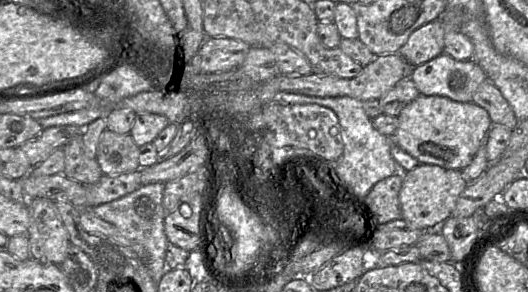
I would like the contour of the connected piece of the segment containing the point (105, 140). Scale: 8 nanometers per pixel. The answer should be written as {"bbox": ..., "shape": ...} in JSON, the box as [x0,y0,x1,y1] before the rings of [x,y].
{"bbox":[96,129,140,177],"shape":[[[105,129],[99,138],[96,160],[104,175],[111,177],[140,169],[139,147],[130,134]]]}

